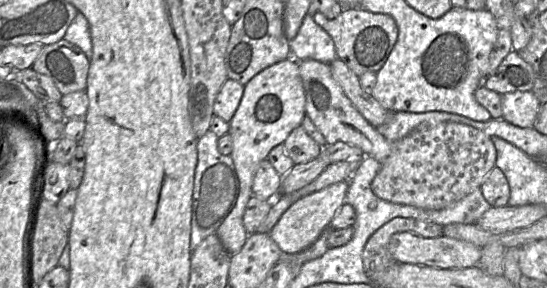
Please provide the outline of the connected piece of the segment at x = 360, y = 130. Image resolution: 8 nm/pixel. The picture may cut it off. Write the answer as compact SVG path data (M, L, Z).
M307 59L299 61L299 73L303 83L305 97L306 97L306 115L312 120L313 124L317 127L317 129L323 135L326 145L332 145L336 142L342 141L348 144L352 144L360 148L365 156L371 156L378 161L380 166L377 174L375 175L374 179L371 183L371 189L373 193L382 200L389 201L392 203L397 204L404 204L404 205L411 205L415 207L419 207L422 209L428 210L440 210L444 209L453 203L461 200L466 195L470 194L476 188L480 188L481 184L483 183L486 176L490 173L490 171L496 166L496 157L497 152L496 148L493 144L492 138L487 136L484 132L469 125L465 125L462 123L455 123L455 122L446 122L446 123L439 123L439 124L428 124L422 123L412 132L410 132L405 137L397 140L397 141L388 141L383 135L381 135L377 129L372 126L354 107L350 99L344 94L340 85L335 81L330 64L325 62L316 61L313 59Z

